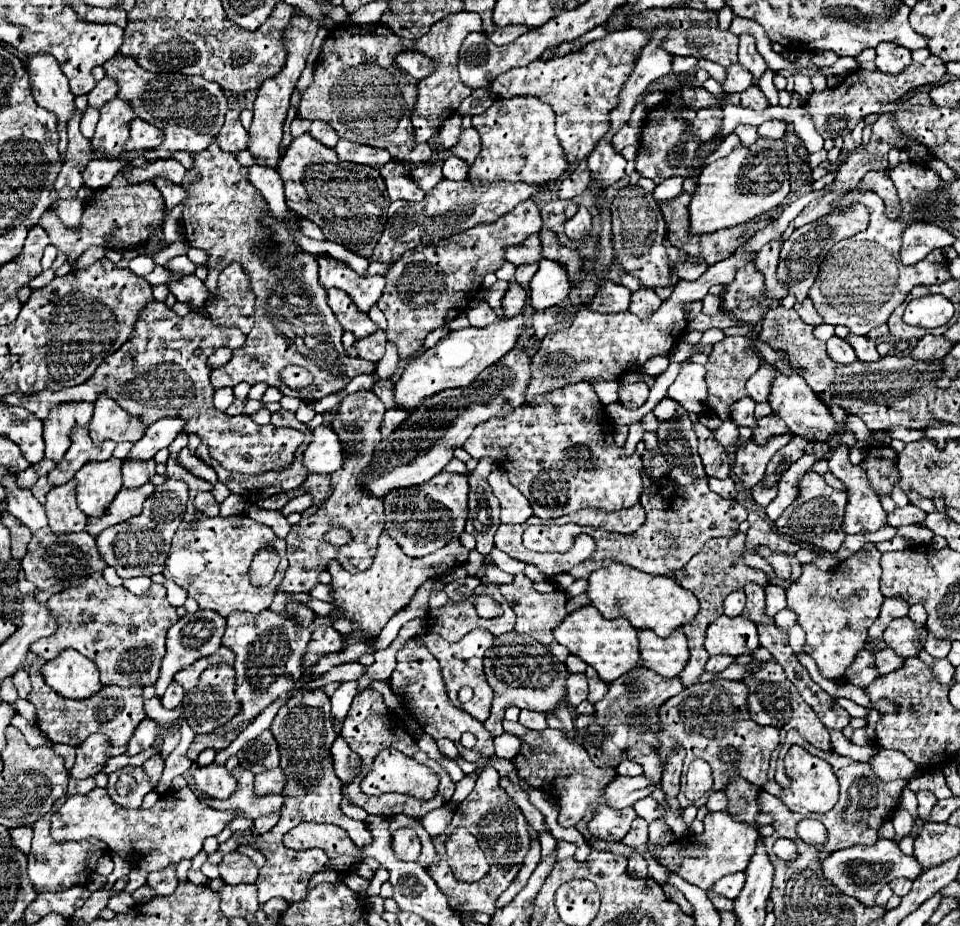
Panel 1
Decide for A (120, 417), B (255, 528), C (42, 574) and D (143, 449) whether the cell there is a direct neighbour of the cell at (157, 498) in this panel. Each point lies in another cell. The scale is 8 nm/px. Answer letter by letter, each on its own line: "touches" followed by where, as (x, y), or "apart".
A: apart
B: touches (182, 517)
C: touches (100, 553)
D: apart

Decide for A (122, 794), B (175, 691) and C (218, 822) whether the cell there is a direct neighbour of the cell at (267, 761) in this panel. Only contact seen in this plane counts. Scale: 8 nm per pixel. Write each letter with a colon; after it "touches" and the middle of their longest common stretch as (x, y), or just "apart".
A: apart
B: apart
C: apart

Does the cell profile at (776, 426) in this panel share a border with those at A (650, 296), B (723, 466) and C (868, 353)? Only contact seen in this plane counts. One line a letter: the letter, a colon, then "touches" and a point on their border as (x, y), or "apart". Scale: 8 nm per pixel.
A: apart
B: apart
C: apart

